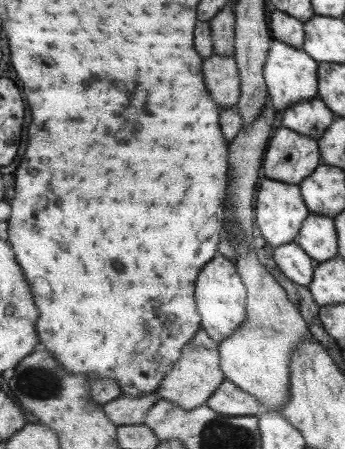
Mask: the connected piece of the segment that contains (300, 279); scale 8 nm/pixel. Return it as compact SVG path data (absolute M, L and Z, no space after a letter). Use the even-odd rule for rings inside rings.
M296 242L275 248L272 257L279 270L295 284L307 287L315 278L312 257Z

